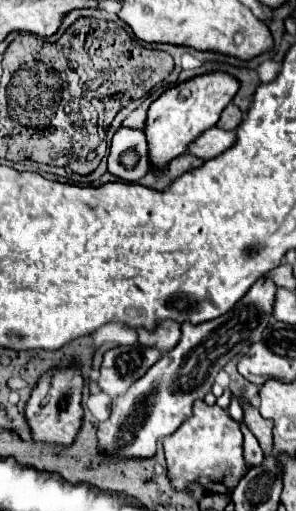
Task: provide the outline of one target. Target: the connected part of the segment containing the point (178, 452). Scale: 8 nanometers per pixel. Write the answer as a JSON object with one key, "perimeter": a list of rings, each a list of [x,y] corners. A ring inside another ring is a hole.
{"perimeter":[[[196,400],[192,416],[168,438],[164,438],[164,452],[168,462],[168,478],[176,492],[186,492],[188,484],[196,482],[206,494],[232,494],[238,482],[248,472],[248,462],[242,454],[240,426],[220,406],[208,406]]]}

